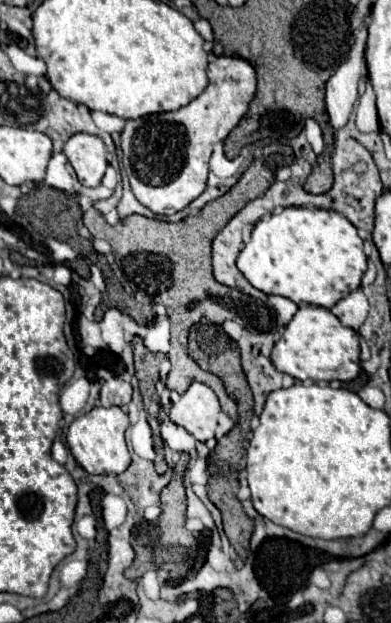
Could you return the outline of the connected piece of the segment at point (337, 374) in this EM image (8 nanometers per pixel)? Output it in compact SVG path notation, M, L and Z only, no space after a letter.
M302 305L298 309L298 313L292 317L292 321L286 325L280 341L274 345L272 349L272 363L278 371L298 379L298 381L312 381L312 383L330 383L334 379L338 381L352 381L358 371L360 371L360 347L358 347L358 333L350 327L344 327L332 313L330 309L324 307L316 307L316 305Z

